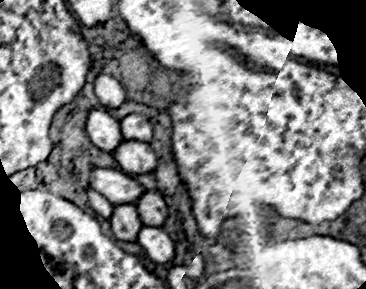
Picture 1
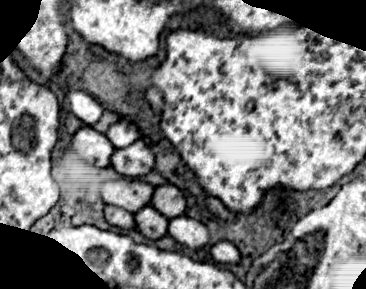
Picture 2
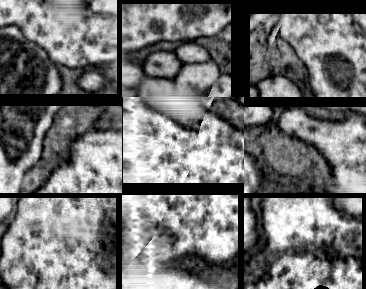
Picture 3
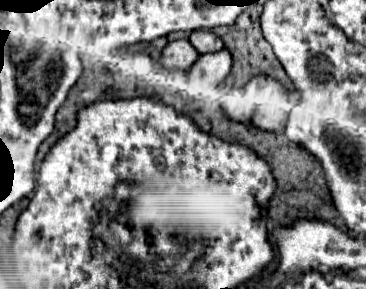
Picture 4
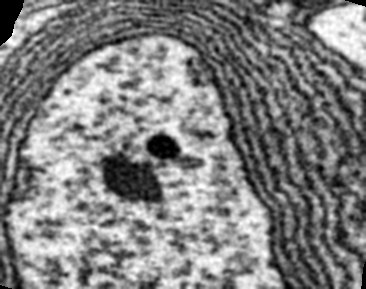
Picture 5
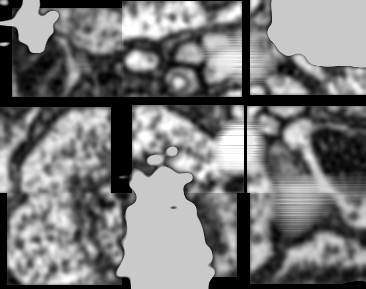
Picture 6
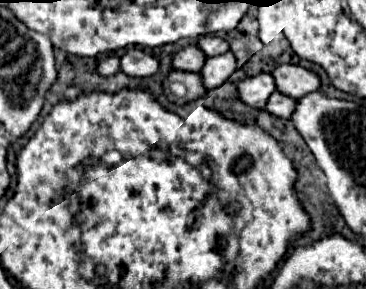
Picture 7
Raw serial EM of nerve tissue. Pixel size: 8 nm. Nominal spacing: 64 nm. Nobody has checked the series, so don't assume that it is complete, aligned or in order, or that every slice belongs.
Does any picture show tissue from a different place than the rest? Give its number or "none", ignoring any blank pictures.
5

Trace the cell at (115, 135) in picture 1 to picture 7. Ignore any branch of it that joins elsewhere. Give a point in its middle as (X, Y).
(294, 81)

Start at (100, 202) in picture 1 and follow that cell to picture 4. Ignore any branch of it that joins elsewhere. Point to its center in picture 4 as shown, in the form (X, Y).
(206, 41)

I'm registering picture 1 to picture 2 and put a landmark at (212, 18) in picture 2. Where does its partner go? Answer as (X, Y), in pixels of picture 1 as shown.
(254, 44)

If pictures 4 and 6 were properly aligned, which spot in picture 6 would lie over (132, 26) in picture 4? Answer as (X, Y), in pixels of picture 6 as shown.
(137, 28)

